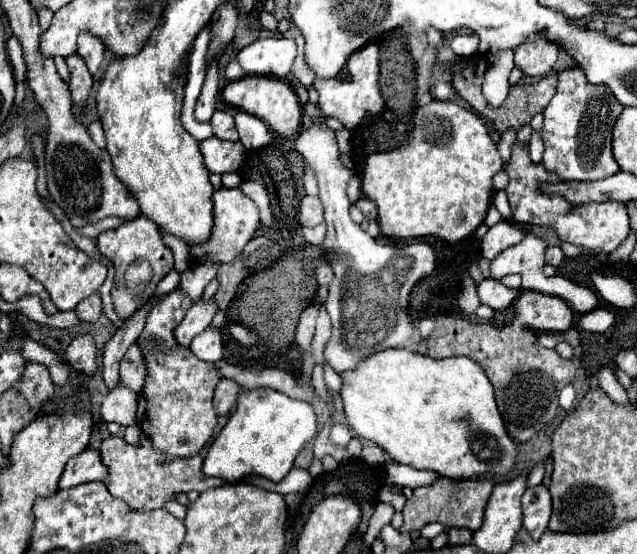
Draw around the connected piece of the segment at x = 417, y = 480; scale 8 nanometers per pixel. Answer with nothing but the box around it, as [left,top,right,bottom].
[386,462,438,488]

